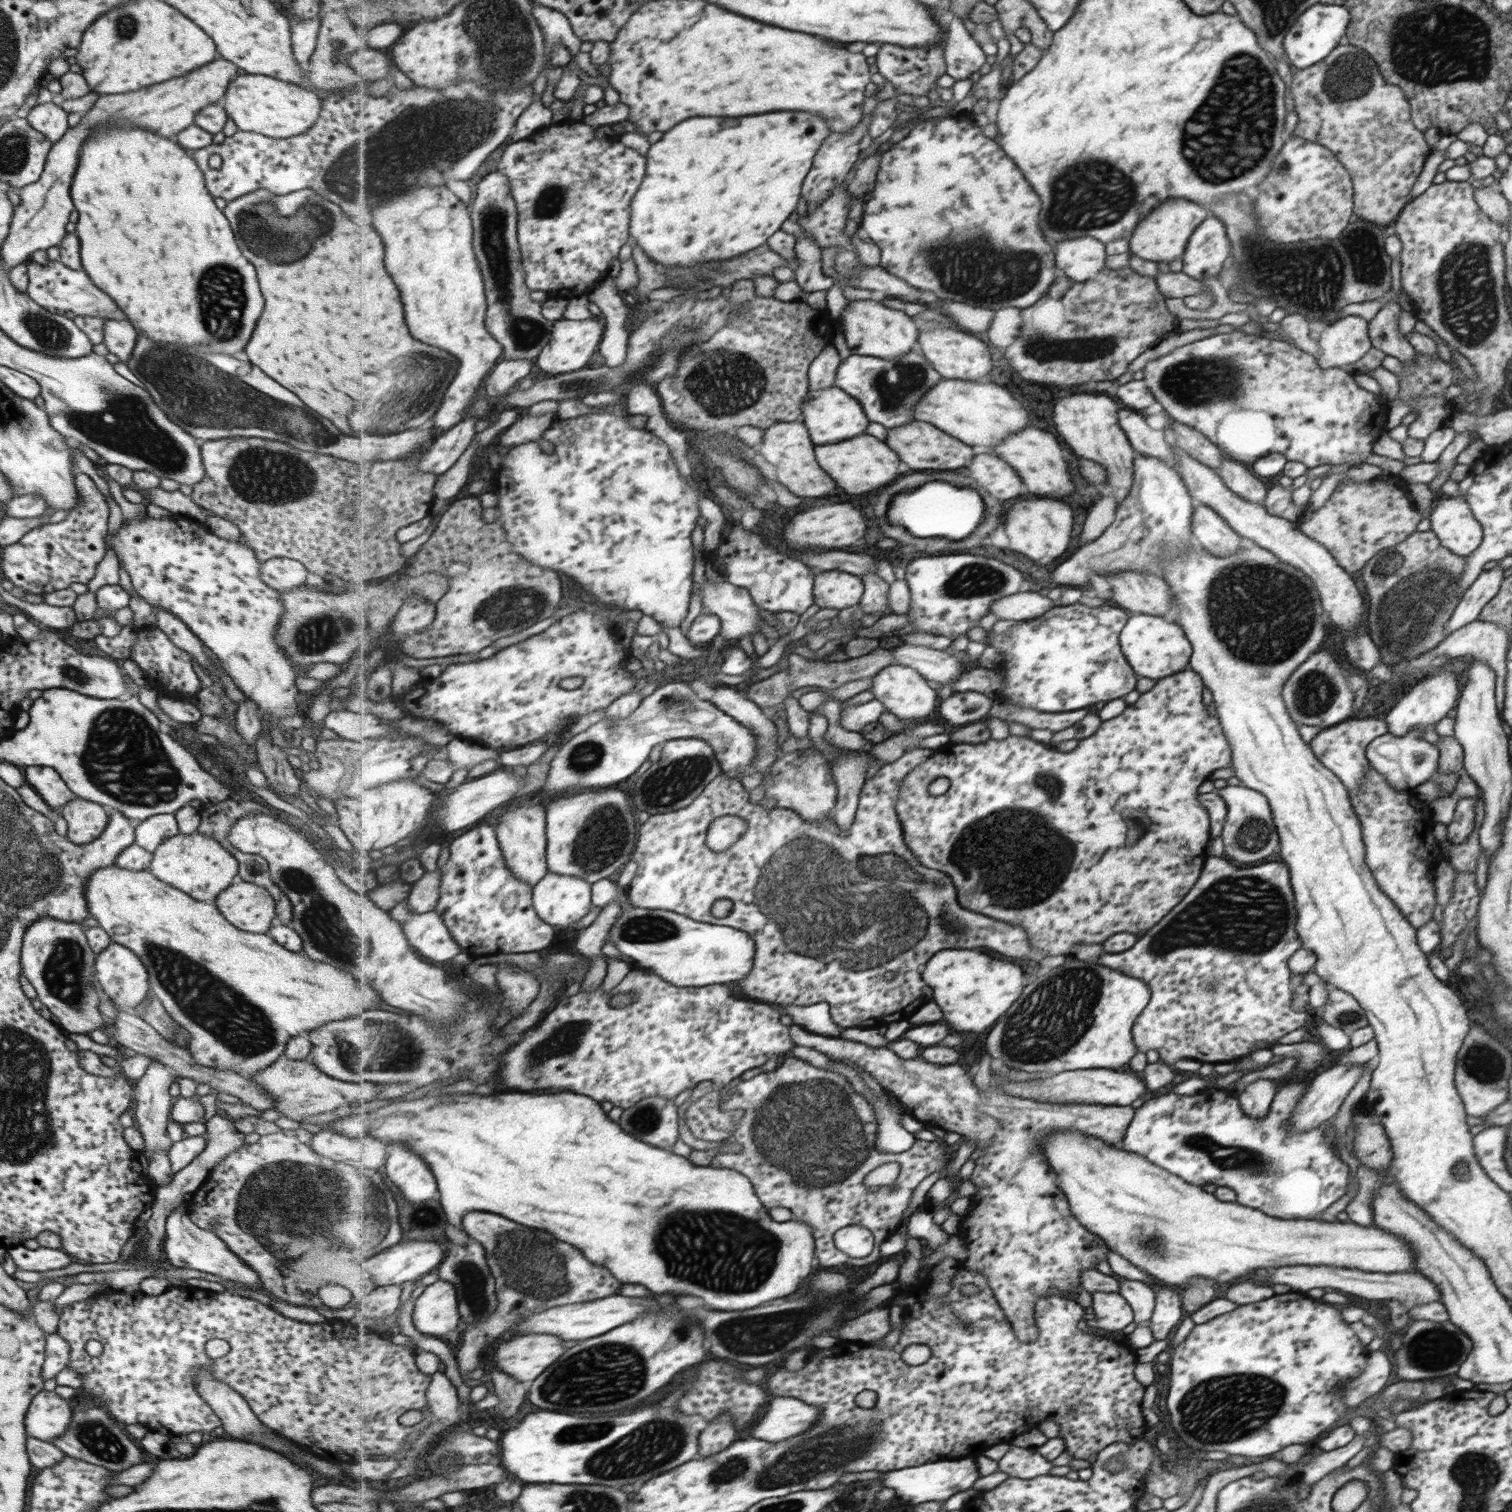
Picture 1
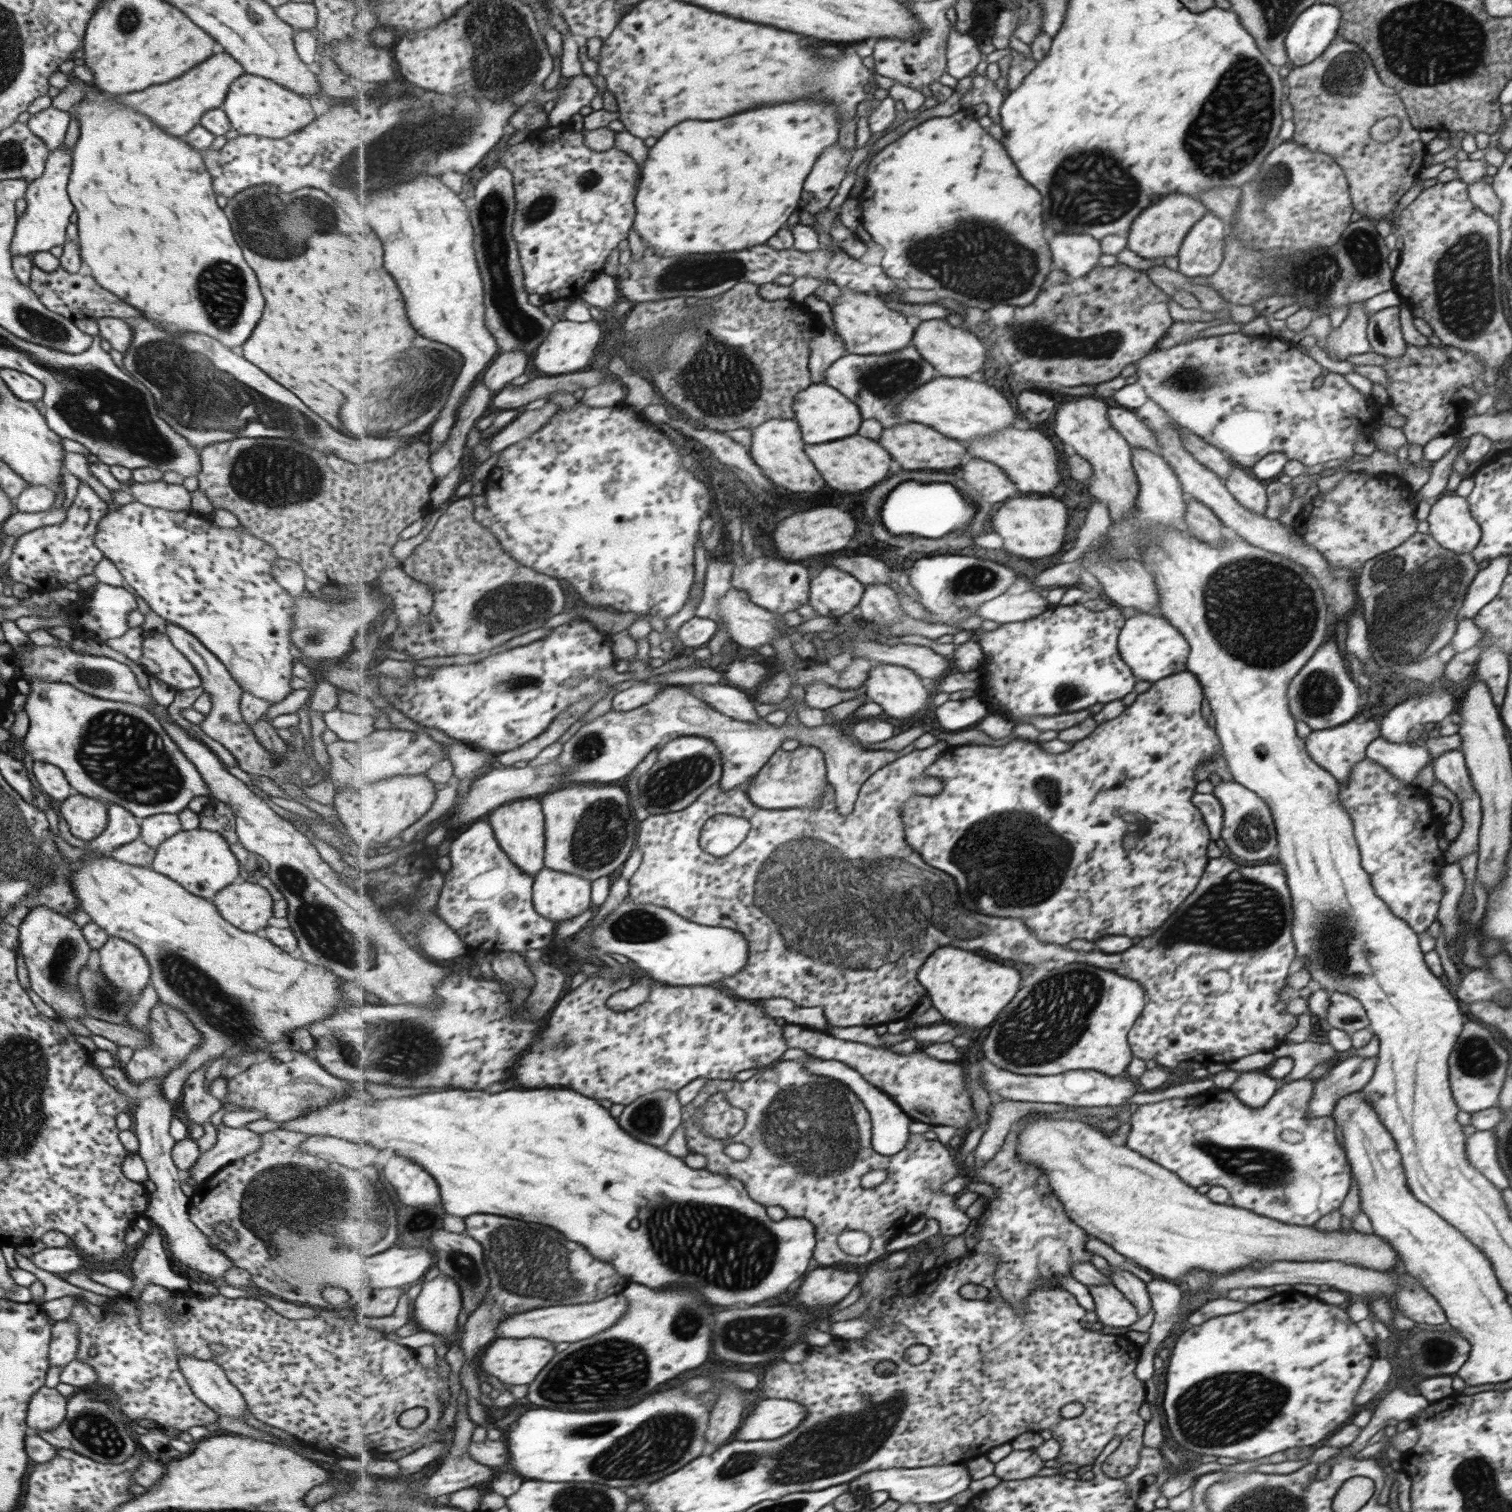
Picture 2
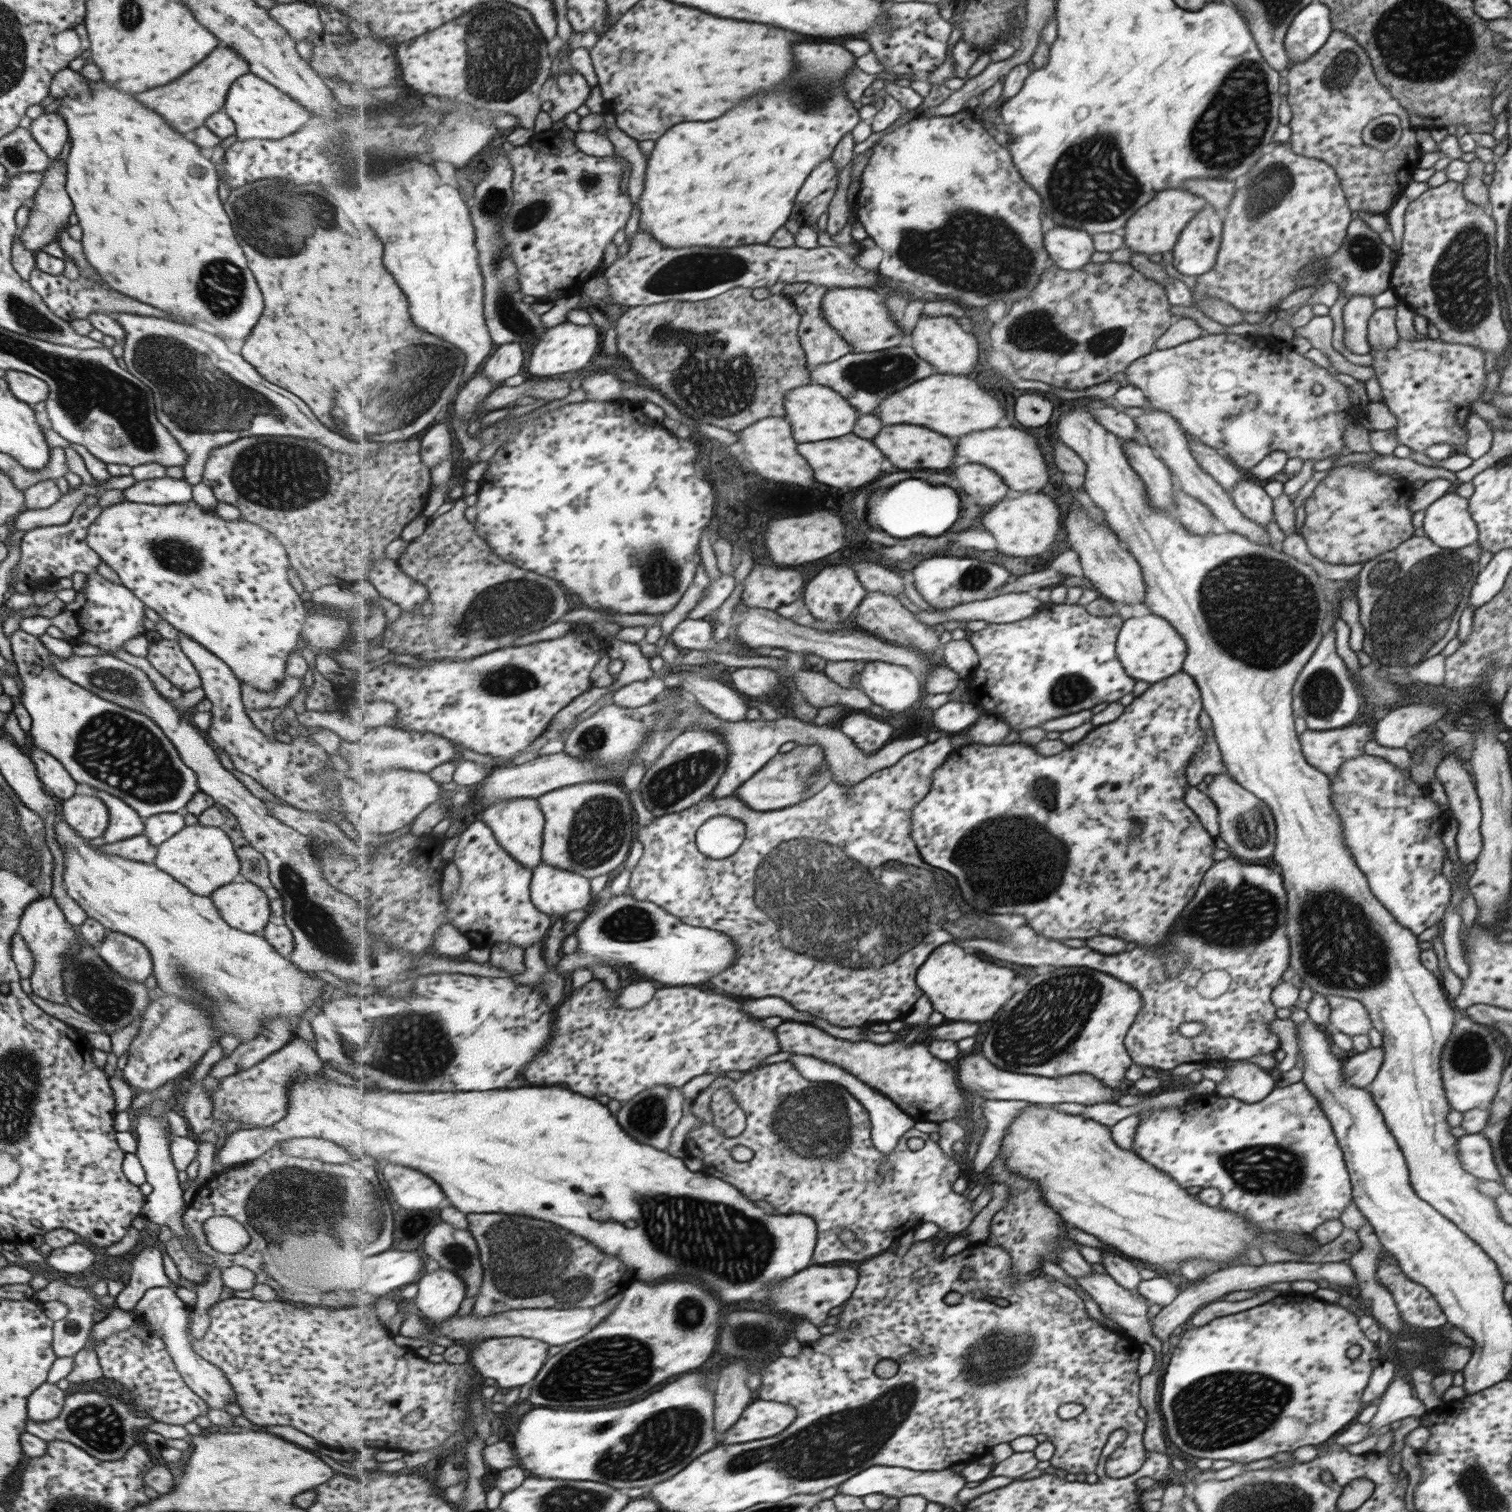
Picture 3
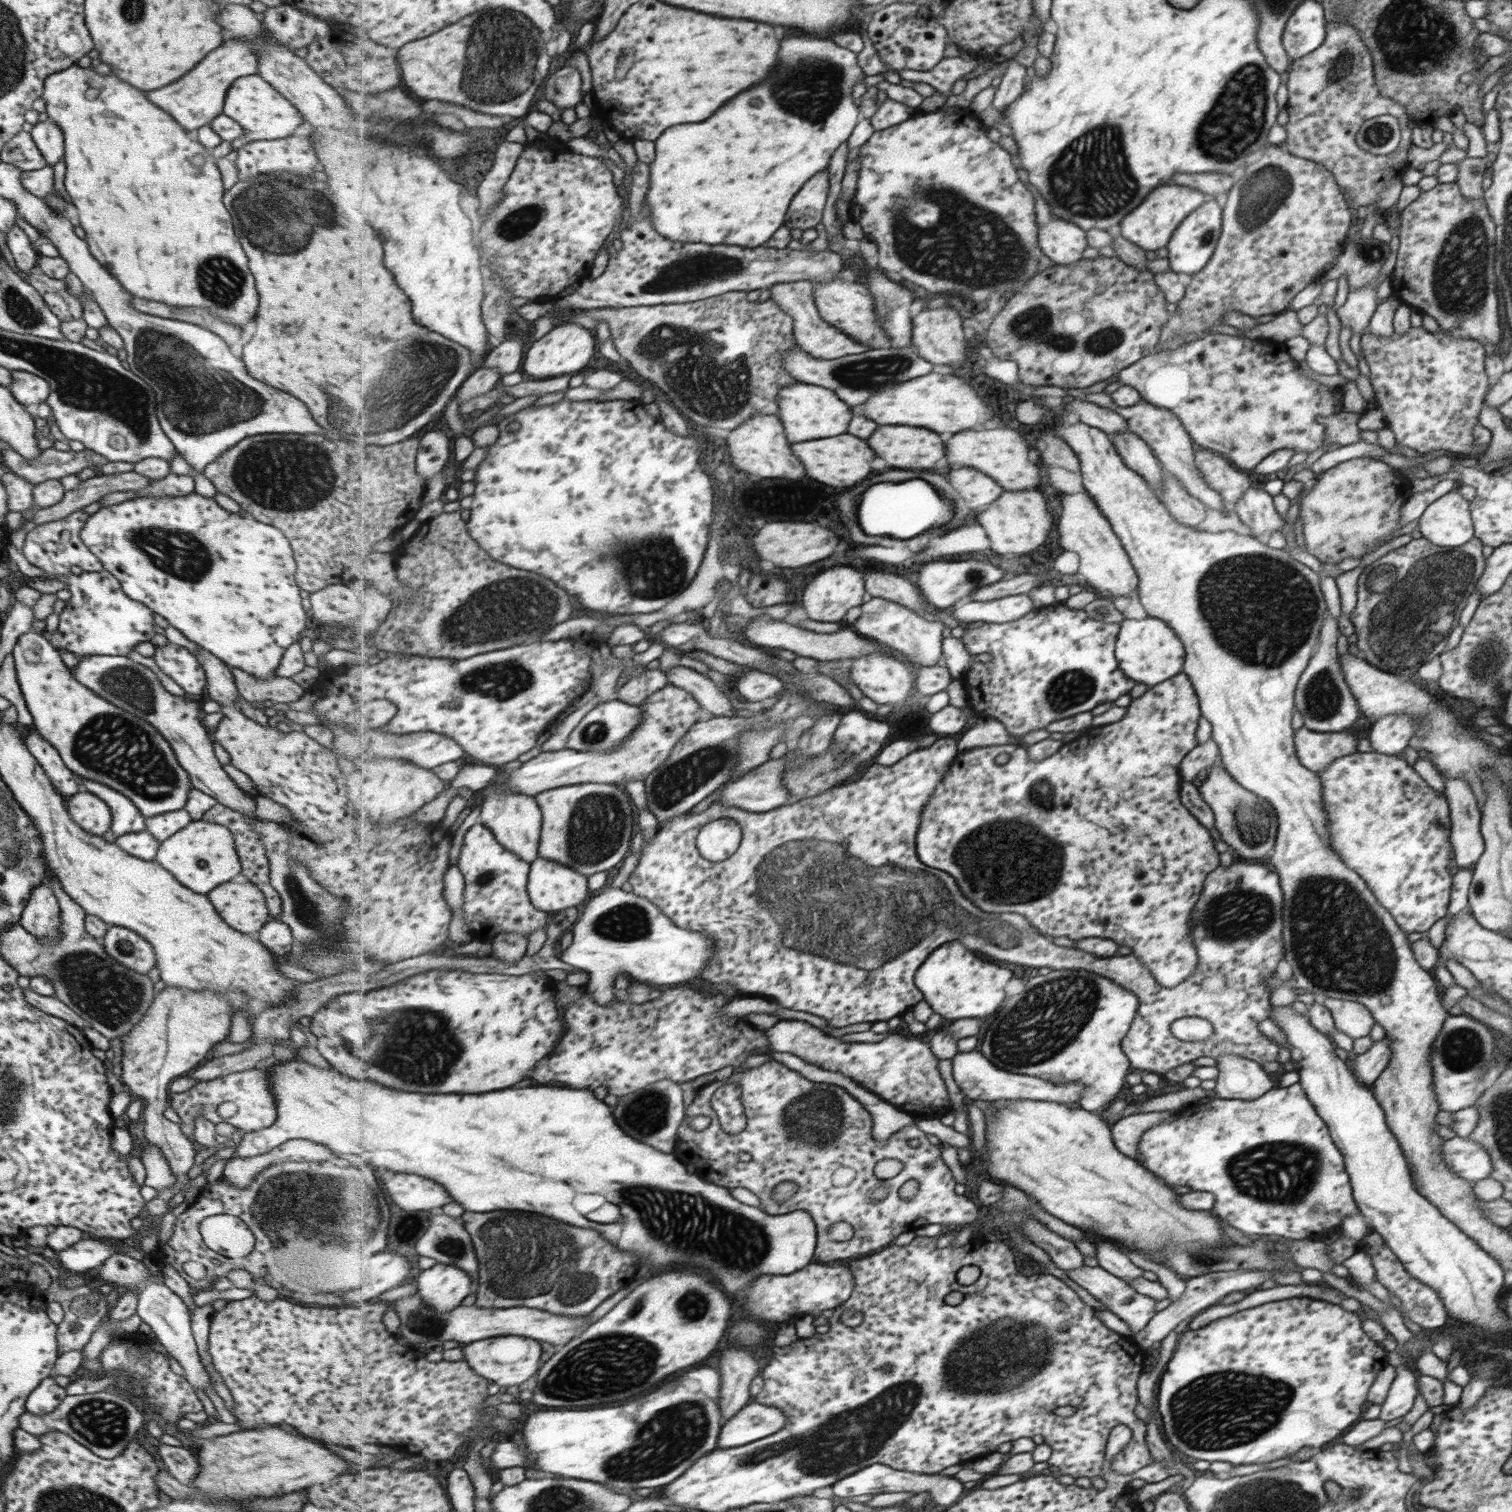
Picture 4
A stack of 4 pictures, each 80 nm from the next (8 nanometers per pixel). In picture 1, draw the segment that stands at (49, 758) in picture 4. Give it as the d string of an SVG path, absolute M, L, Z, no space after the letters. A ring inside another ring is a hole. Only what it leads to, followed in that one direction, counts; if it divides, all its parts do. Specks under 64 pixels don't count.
M26 766L23 771L25 784L32 788L52 811L52 820L66 802L76 797L57 772L48 766Z

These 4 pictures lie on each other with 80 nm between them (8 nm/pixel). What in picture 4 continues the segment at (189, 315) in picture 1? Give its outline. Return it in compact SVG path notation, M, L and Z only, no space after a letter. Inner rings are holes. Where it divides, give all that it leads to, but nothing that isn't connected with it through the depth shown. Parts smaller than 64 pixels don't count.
M74 64L45 77L41 98L45 101L45 112L48 120L54 122L55 125L61 129L61 133L63 134L64 153L62 157L65 165L63 186L65 192L67 192L67 196L71 199L71 212L78 216L80 227L85 230L84 241L87 243L87 246L89 246L88 249L91 256L96 258L97 262L100 262L101 266L109 271L109 274L111 274L112 277L115 277L122 288L129 292L133 297L144 298L150 301L159 301L169 306L177 306L178 309L179 306L203 306L203 308L213 310L213 314L217 314L217 317L220 319L223 318L223 320L227 320L227 322L233 322L233 324L237 324L237 326L243 326L243 324L255 314L255 310L257 310L257 292L253 290L253 278L251 278L251 274L249 274L249 270L247 270L247 258L245 258L245 254L243 254L243 250L241 250L241 246L239 246L239 242L237 242L237 238L235 238L235 234L233 234L233 226L231 226L232 218L229 218L230 214L227 214L228 210L223 208L222 193L224 190L221 185L221 175L219 175L219 171L217 171L217 167L215 167L214 157L212 157L210 153L207 153L206 148L201 146L201 144L192 137L192 133L183 130L183 128L178 125L178 122L175 122L173 118L170 117L170 114L163 112L160 108L157 108L157 106L153 106L153 104L145 98L145 92L135 90L133 86L121 82L121 80L119 80L117 76L113 76L113 74L109 74L109 76L99 76L99 74L93 71L91 67L79 68L79 66Z

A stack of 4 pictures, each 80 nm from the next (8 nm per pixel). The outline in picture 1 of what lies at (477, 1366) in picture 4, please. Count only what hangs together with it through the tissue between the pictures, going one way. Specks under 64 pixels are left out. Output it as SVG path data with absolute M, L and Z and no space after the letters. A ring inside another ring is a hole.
M527 1334L521 1338L515 1336L509 1338L509 1342L497 1344L494 1350L494 1366L503 1370L511 1378L519 1380L521 1383L531 1385L541 1376L568 1348L565 1348L563 1339L554 1334Z

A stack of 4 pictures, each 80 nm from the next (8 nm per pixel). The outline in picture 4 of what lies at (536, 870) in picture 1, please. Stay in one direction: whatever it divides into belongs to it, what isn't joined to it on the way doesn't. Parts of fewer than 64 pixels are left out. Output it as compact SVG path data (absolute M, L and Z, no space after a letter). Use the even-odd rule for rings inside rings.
M494 789L484 798L478 821L489 827L507 850L512 850L530 864L540 856L544 815L536 797L509 789Z

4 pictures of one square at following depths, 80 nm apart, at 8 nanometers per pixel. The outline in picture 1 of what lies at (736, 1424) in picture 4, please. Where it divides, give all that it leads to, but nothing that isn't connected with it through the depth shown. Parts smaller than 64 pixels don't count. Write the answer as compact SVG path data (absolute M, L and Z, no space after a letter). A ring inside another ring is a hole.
M775 1398L771 1408L765 1406L765 1414L751 1428L751 1437L766 1442L783 1442L793 1436L812 1429L822 1410L818 1406L805 1404L797 1398Z

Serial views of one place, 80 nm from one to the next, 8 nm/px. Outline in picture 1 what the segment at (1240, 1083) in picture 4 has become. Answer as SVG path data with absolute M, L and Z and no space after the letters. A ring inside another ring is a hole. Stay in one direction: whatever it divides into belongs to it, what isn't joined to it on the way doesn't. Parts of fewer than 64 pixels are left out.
M1253 1079L1247 1083L1239 1096L1241 1110L1253 1118L1263 1118L1278 1088L1278 1082L1271 1079Z

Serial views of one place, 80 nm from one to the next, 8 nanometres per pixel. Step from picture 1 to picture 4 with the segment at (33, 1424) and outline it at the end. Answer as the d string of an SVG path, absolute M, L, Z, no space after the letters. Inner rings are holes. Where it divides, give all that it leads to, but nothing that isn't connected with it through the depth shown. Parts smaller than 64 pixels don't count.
M51 1376L42 1378L27 1395L24 1402L25 1411L36 1415L51 1412L65 1397L65 1389L59 1387Z

